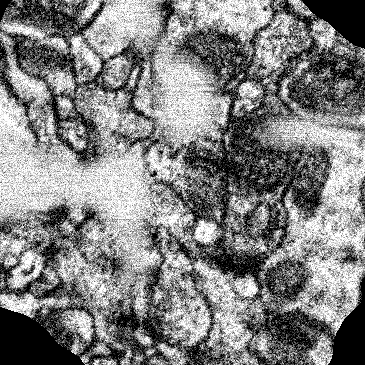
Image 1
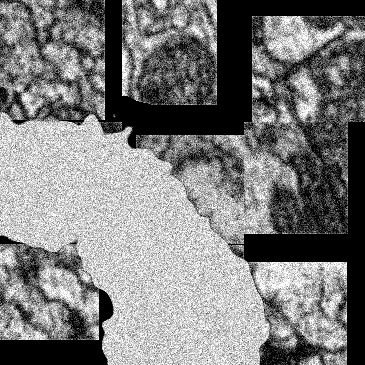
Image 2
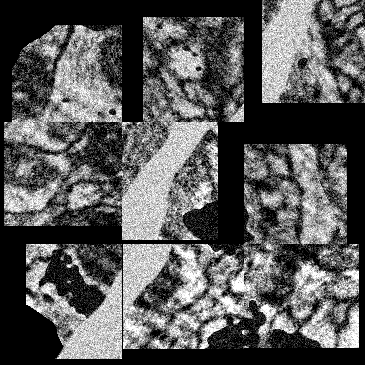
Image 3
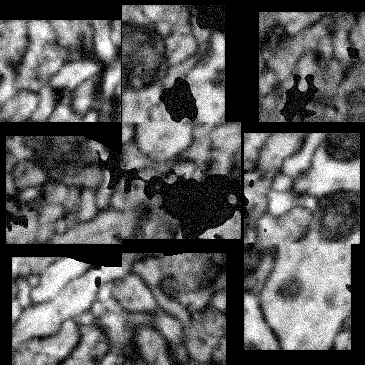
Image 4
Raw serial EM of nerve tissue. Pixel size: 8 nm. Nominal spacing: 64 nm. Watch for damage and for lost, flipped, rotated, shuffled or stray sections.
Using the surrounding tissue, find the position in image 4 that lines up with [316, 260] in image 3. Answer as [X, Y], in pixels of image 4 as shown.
[73, 42]

